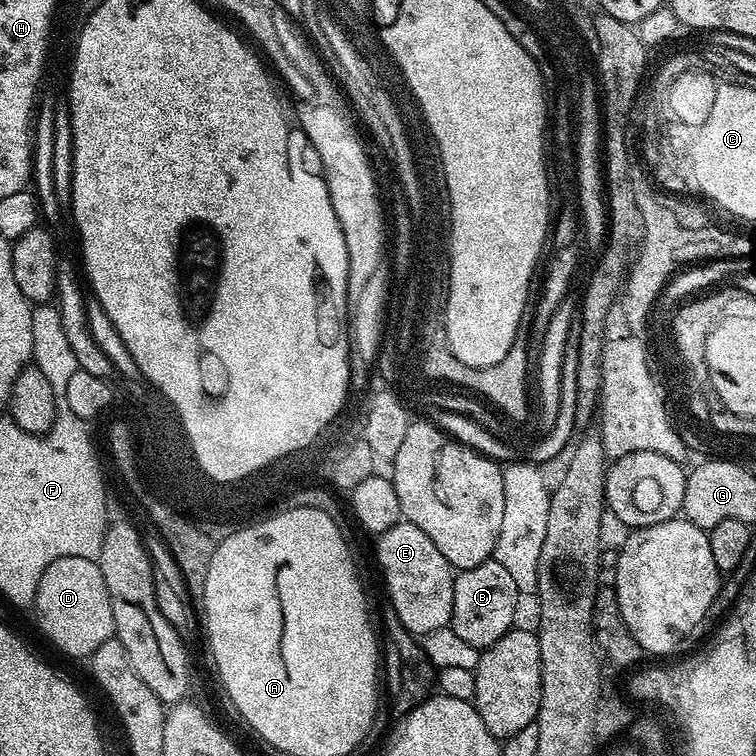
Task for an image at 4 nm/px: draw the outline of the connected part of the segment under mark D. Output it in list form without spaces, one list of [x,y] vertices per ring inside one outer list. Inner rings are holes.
[[[58,558],[58,562],[50,562],[38,582],[34,613],[40,623],[40,632],[60,652],[68,656],[84,656],[91,658],[102,646],[102,642],[113,639],[116,635],[114,626],[114,610],[110,610],[110,594],[106,590],[106,582],[102,578],[99,563],[86,558]]]

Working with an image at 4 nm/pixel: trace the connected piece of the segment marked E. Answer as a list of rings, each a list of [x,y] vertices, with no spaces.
[[[405,520],[379,533],[375,540],[376,558],[392,604],[391,611],[399,618],[400,624],[415,636],[447,627],[452,620],[456,576],[438,546],[418,526]]]

